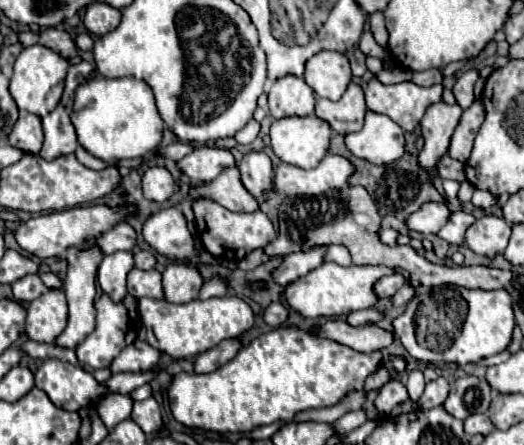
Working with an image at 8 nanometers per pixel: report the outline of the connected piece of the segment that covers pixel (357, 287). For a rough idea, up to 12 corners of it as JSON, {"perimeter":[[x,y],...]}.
{"perimeter":[[323,263],[287,285],[303,317],[339,317],[379,303],[387,267]]}

